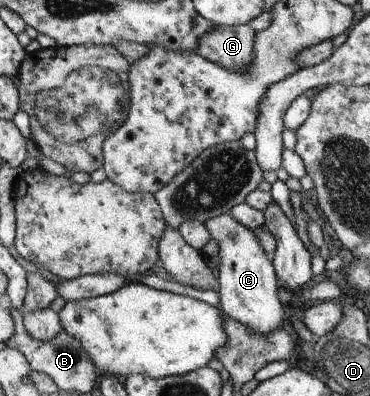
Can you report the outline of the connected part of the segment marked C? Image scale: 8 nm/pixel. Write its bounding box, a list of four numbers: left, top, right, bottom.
[204,213,287,338]

